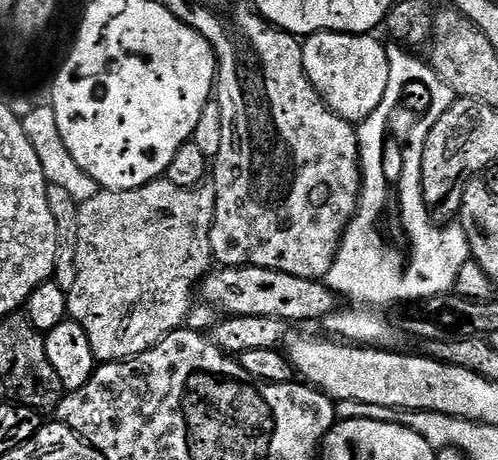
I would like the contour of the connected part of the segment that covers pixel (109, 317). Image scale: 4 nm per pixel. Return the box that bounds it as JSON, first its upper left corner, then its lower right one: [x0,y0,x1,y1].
[67,179,216,363]

